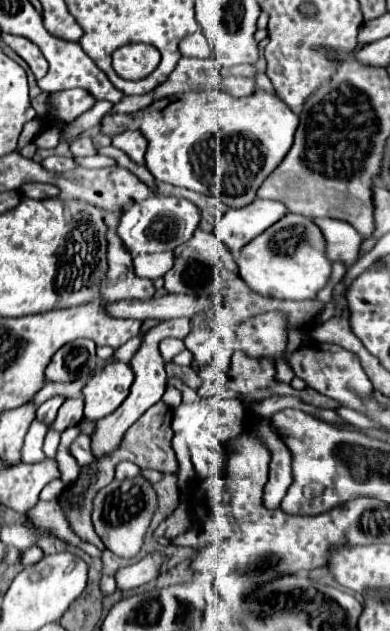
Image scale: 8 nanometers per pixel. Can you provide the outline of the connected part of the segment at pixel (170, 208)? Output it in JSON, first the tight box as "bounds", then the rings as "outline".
{"bounds":[116,196,200,256],"outline":[[[150,196],[148,200],[134,204],[130,210],[122,214],[116,234],[120,236],[124,248],[132,256],[154,254],[154,252],[174,250],[176,246],[184,244],[196,230],[198,222],[200,222],[200,214],[192,202],[174,196]]]}

